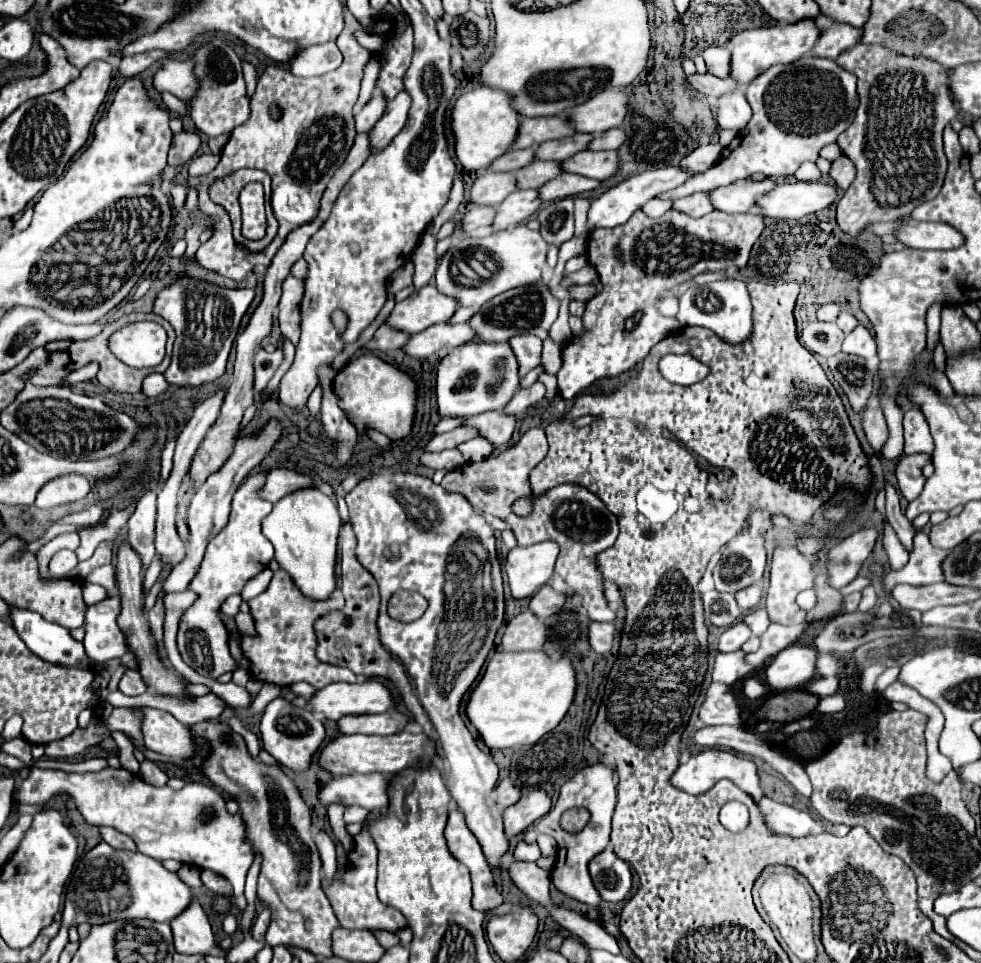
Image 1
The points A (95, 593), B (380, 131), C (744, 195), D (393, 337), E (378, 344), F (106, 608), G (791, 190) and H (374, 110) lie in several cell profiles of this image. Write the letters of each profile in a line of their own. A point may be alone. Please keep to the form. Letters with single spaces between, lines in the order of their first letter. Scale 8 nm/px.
A
B
C
D E
F
G
H

